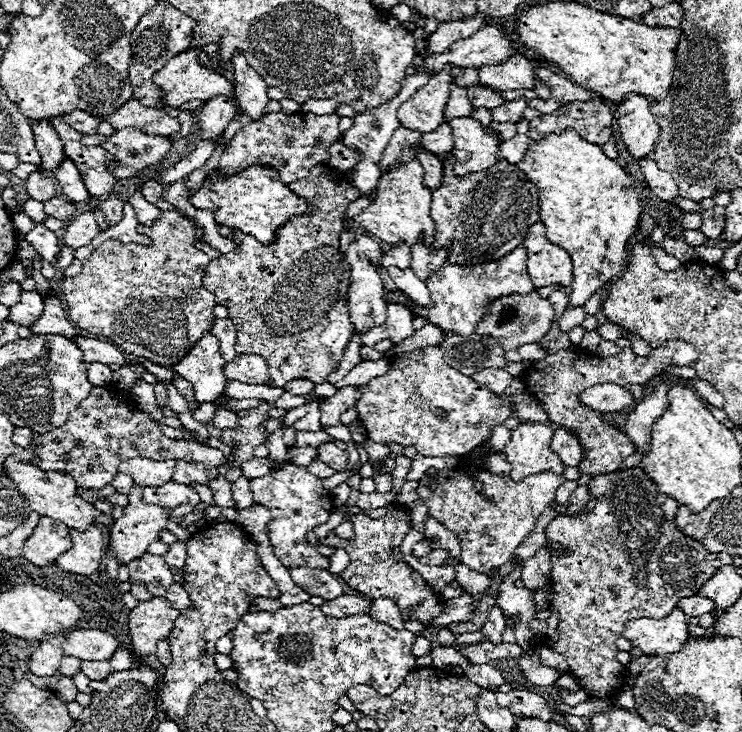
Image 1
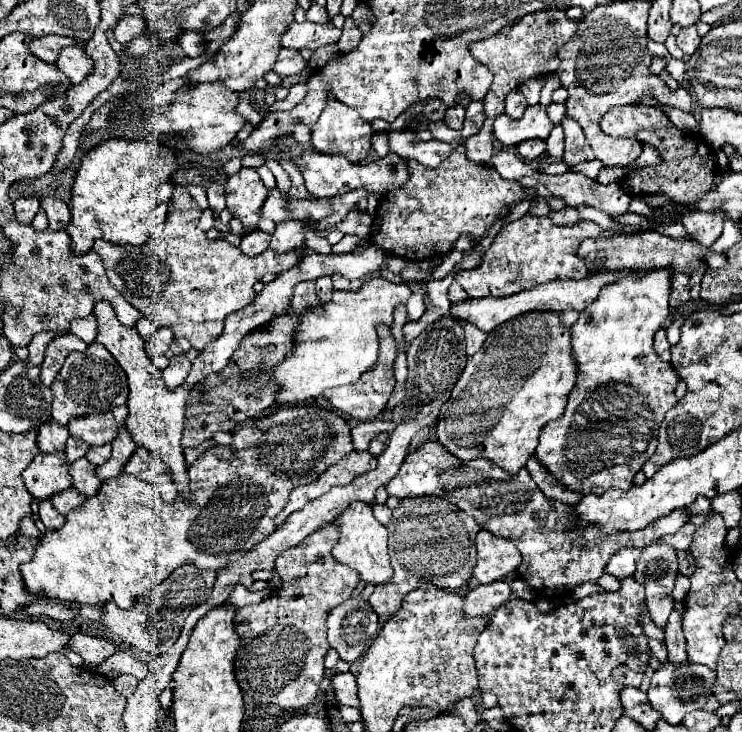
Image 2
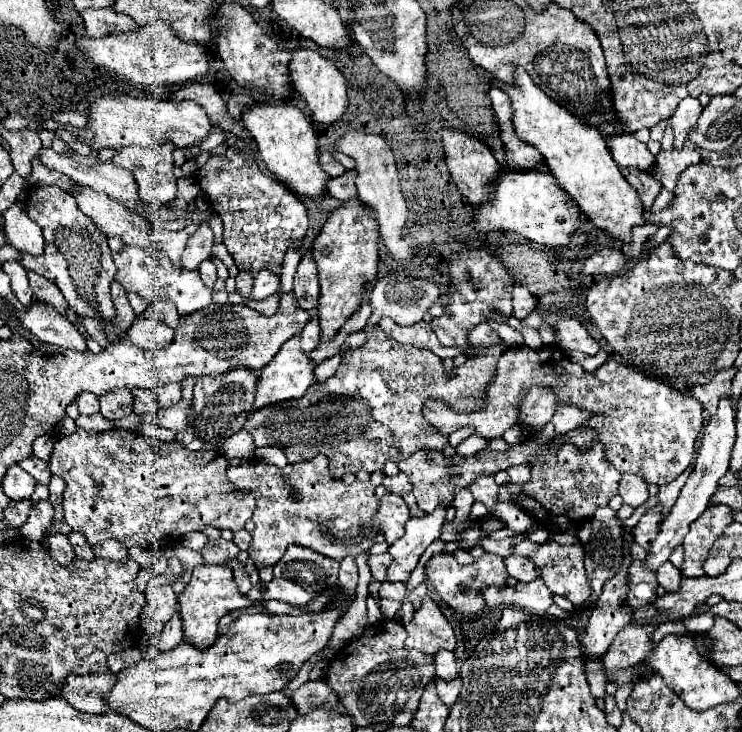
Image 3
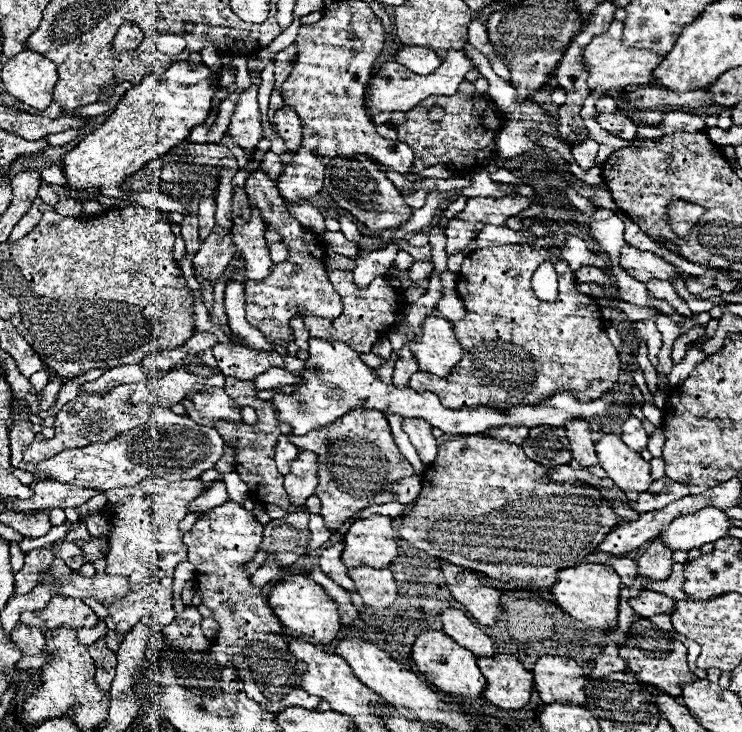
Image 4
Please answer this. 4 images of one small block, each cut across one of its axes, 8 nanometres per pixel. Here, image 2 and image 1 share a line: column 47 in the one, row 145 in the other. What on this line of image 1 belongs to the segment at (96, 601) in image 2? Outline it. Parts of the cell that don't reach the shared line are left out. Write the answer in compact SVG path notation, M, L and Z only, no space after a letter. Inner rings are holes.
M568 128L568 130L564 130L560 136L558 134L550 134L548 138L544 138L544 140L540 140L540 142L534 142L530 148L528 148L528 152L526 152L526 156L522 158L522 162L518 164L518 168L528 176L528 180L532 180L536 186L538 186L538 192L540 192L540 222L546 226L546 236L548 236L548 240L552 240L554 244L558 244L560 248L564 248L568 254L570 254L570 258L572 258L572 262L574 262L574 280L572 280L572 292L570 292L570 306L580 306L580 304L586 304L586 300L602 286L602 284L606 284L608 280L612 280L614 276L618 276L620 272L622 272L622 264L626 262L626 242L632 238L632 234L638 230L638 220L640 220L640 200L638 200L638 192L636 192L636 188L634 188L634 182L632 182L632 178L624 172L624 168L620 166L620 164L616 164L614 160L610 160L604 152L602 152L602 148L600 146L596 146L596 144L590 144L590 142L586 142L580 134L576 134L572 128Z

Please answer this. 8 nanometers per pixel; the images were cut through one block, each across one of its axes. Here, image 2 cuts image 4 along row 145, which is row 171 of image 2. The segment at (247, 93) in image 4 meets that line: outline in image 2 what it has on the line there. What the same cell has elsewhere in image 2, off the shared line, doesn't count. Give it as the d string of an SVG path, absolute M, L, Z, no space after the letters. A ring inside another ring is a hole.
M240 168L226 180L226 208L242 220L246 230L256 228L258 210L266 196L268 188L262 184L256 168Z

